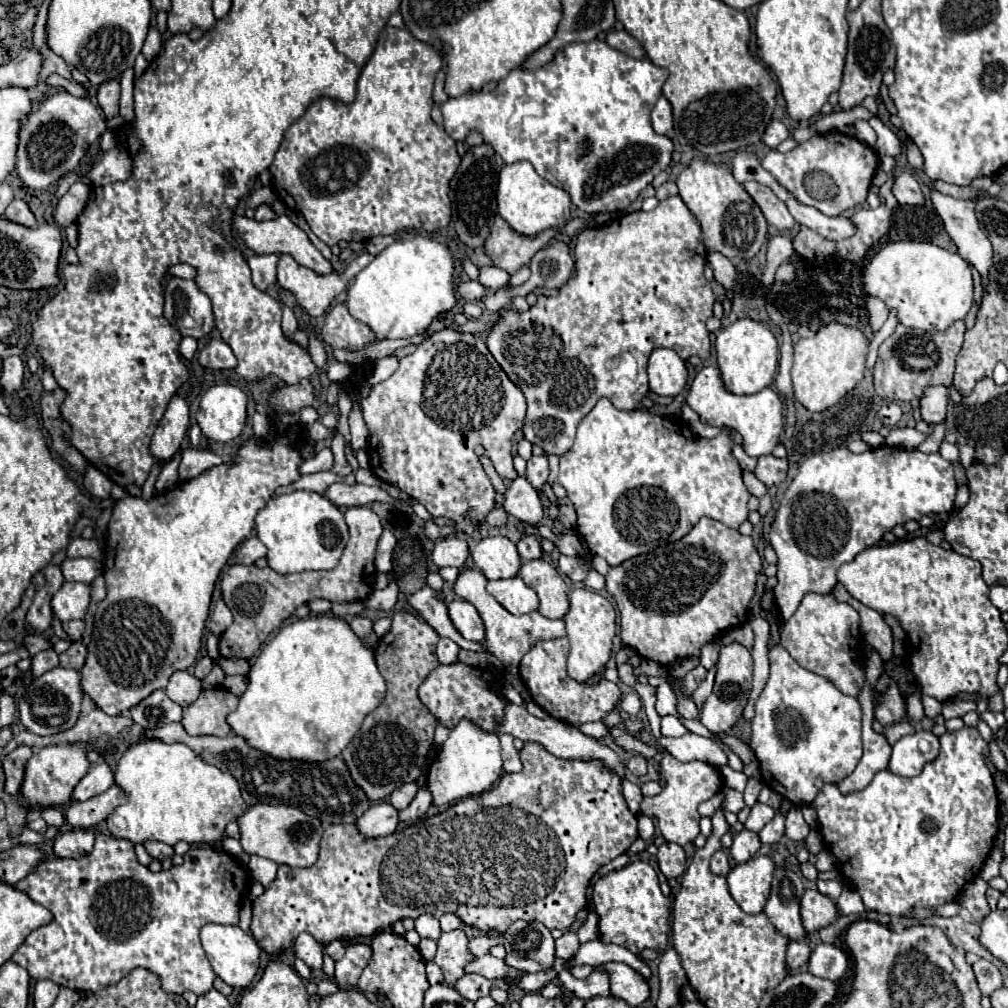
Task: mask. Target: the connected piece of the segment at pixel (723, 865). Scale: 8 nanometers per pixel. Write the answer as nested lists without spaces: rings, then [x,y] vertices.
[[[715,851],[715,855],[711,857],[711,865],[709,865],[709,869],[713,871],[713,873],[717,873],[717,875],[727,875],[729,873],[729,869],[731,869],[731,865],[729,865],[729,859],[727,859],[727,853],[725,851]]]

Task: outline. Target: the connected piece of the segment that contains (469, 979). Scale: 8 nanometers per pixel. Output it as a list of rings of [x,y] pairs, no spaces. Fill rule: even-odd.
[[[465,975],[465,977],[461,977],[461,979],[455,983],[455,987],[457,987],[457,991],[459,991],[465,999],[477,1001],[479,997],[489,995],[489,991],[491,991],[491,987],[495,987],[495,983],[499,983],[499,987],[507,987],[503,979],[489,981],[489,979],[485,979],[483,975]]]

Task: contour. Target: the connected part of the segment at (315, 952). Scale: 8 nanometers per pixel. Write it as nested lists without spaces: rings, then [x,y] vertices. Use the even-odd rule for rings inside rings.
[[[301,933],[295,943],[293,943],[293,951],[299,959],[303,959],[311,969],[319,969],[323,963],[323,947],[309,935],[309,933]]]

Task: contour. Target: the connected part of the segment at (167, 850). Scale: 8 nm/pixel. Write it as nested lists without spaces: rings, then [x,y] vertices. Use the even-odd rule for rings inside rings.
[[[147,841],[147,843],[145,843],[145,849],[147,849],[147,853],[149,853],[153,859],[157,859],[157,861],[163,861],[163,859],[169,859],[169,857],[175,855],[173,847],[169,847],[169,845],[165,845],[165,843],[159,843],[159,841]]]

